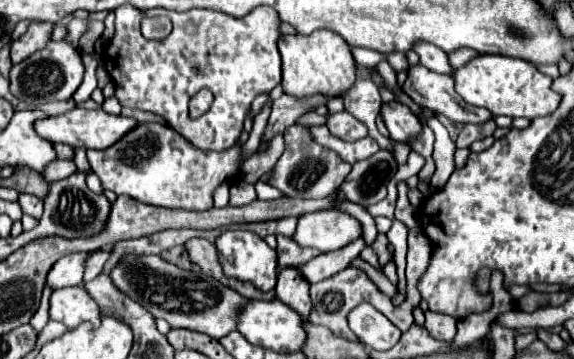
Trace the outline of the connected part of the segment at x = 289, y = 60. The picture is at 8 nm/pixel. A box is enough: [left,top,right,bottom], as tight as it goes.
[278,28,356,98]

